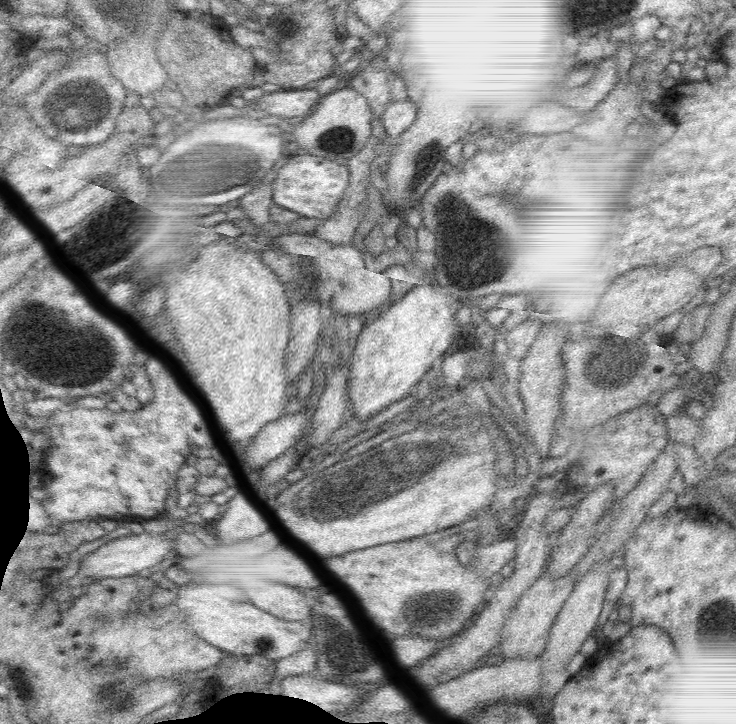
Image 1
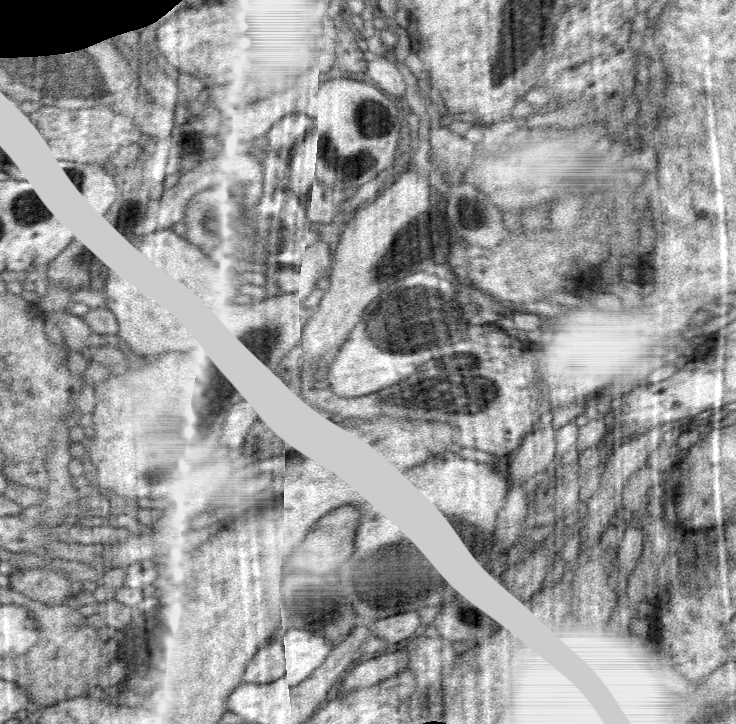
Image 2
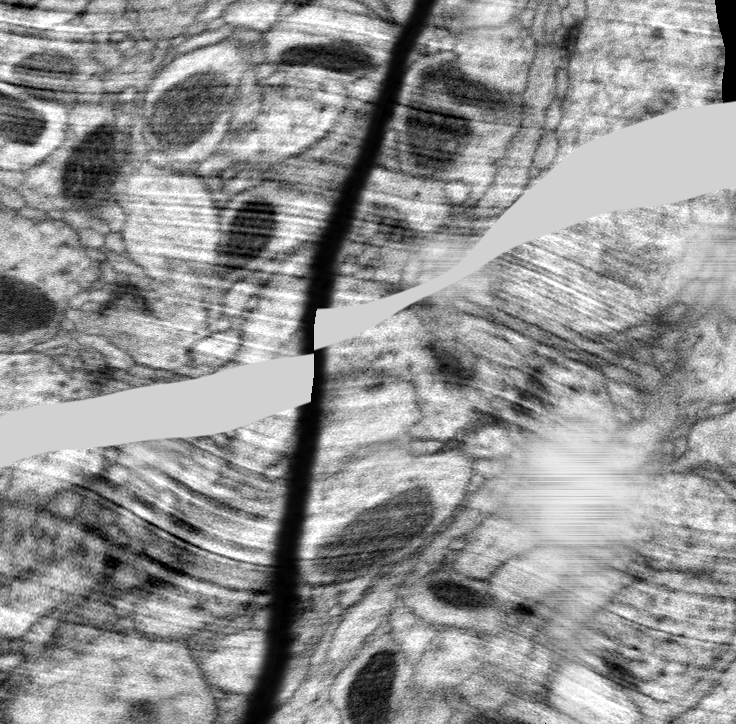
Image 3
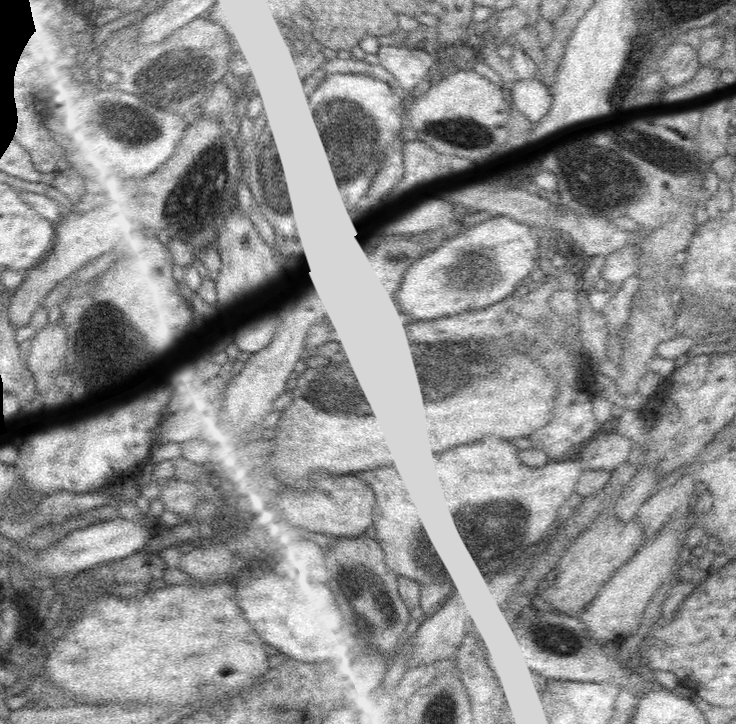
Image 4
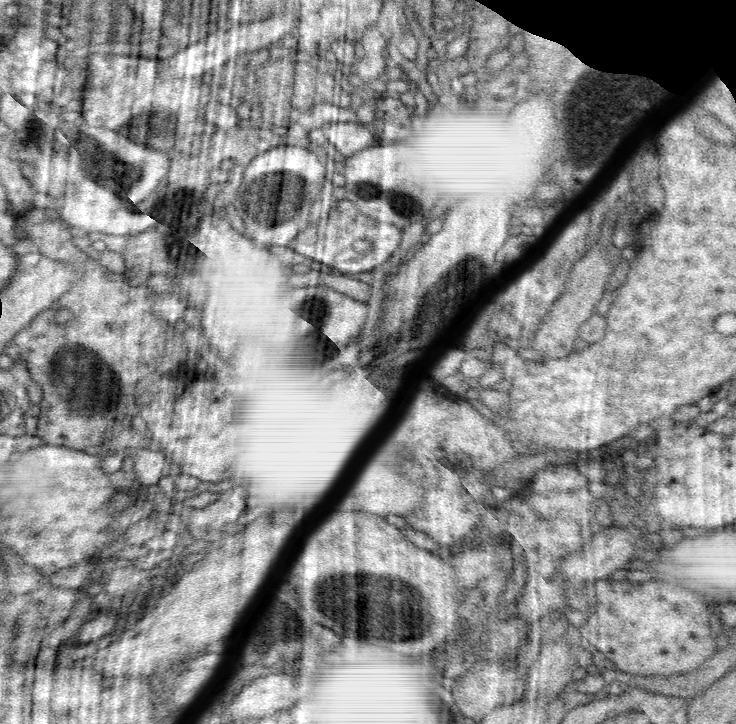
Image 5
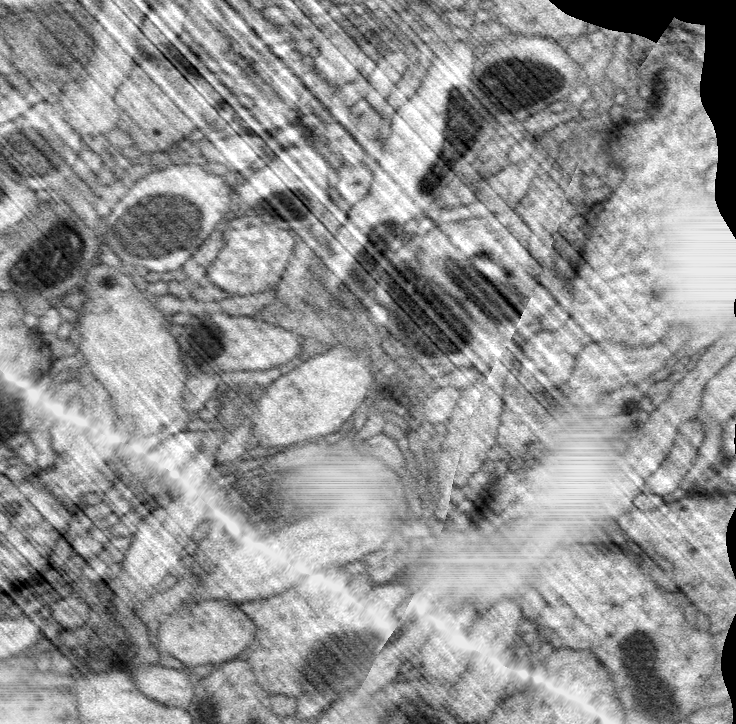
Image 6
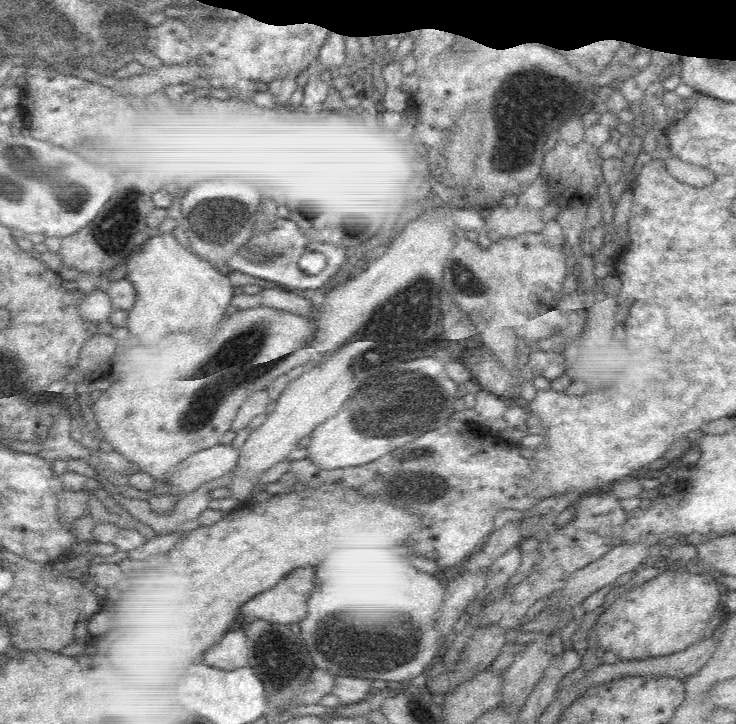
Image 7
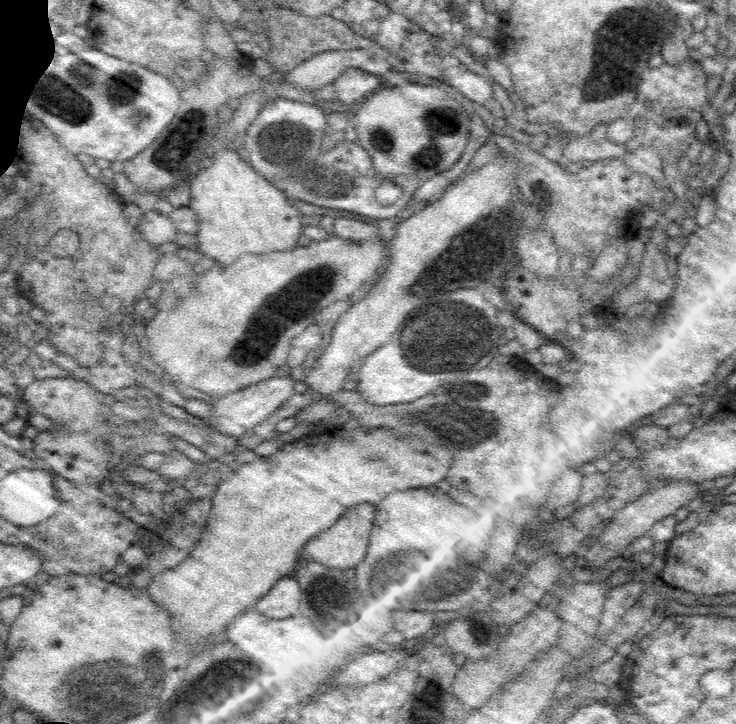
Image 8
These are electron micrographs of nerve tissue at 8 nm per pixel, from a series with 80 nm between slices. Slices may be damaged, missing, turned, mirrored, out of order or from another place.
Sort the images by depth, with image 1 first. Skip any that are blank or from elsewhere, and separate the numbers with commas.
1, 6, 4, 3, 5, 7, 8, 2

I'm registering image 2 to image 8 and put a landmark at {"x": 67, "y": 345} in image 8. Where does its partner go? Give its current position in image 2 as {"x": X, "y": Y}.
{"x": 17, "y": 480}

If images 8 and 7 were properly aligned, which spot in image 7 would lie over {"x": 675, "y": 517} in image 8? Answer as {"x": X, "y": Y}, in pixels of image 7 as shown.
{"x": 614, "y": 582}

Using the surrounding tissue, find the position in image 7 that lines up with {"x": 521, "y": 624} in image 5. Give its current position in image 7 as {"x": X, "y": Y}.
{"x": 509, "y": 622}

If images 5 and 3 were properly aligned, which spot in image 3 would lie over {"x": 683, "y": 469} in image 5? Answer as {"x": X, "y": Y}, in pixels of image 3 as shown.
{"x": 696, "y": 351}

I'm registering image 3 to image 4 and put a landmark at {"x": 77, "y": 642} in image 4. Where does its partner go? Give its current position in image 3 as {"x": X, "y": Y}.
{"x": 39, "y": 699}

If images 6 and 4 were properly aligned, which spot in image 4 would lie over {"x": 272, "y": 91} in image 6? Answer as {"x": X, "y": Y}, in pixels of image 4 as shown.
{"x": 441, "y": 9}

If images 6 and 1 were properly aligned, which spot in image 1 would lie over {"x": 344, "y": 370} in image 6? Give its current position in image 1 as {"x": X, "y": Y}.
{"x": 423, "y": 318}

